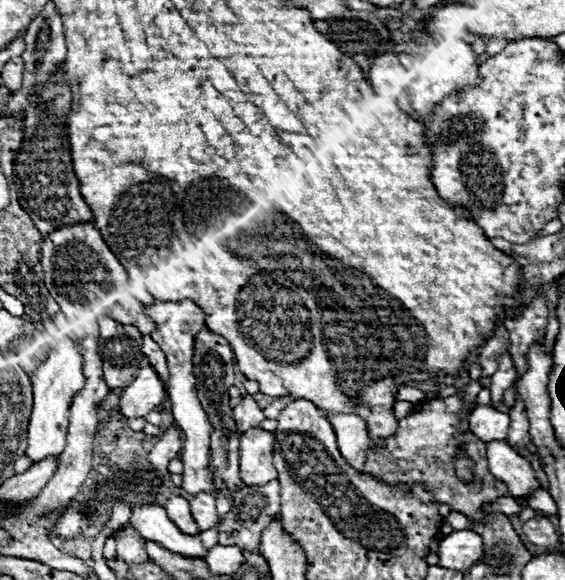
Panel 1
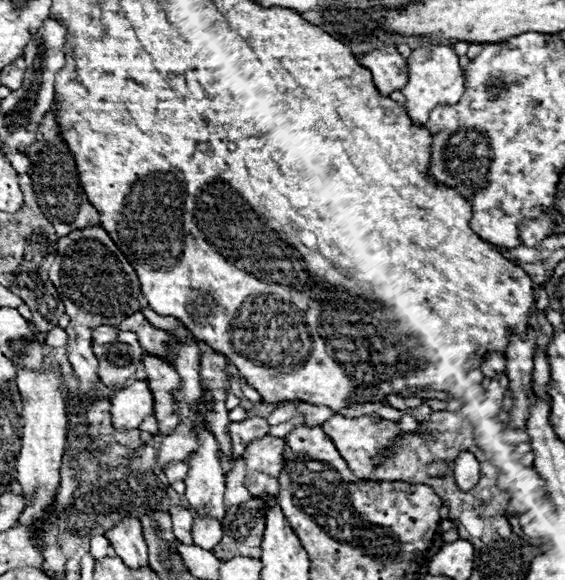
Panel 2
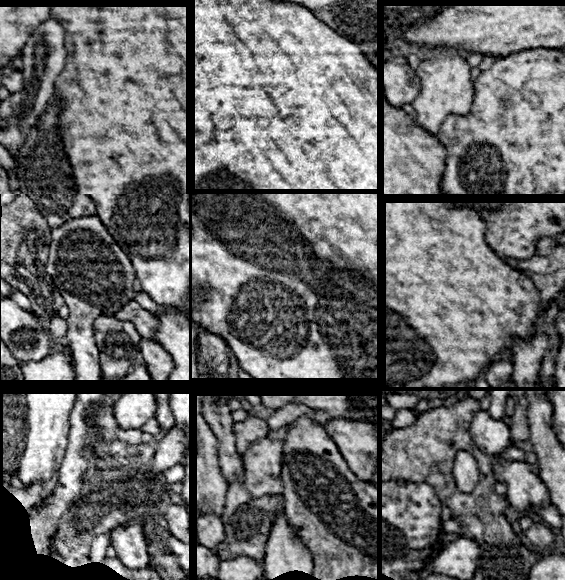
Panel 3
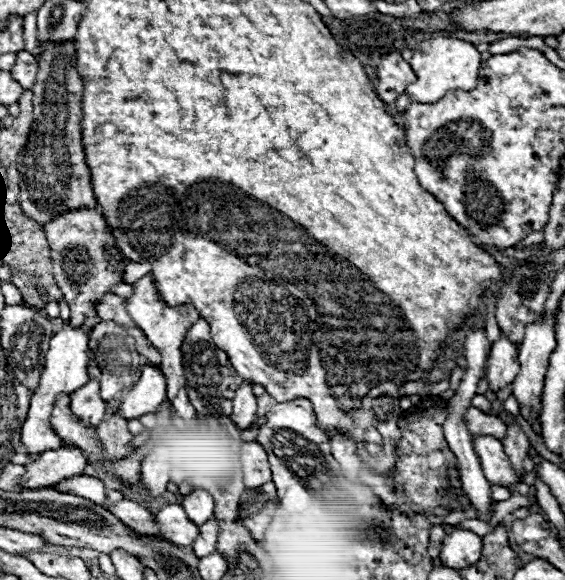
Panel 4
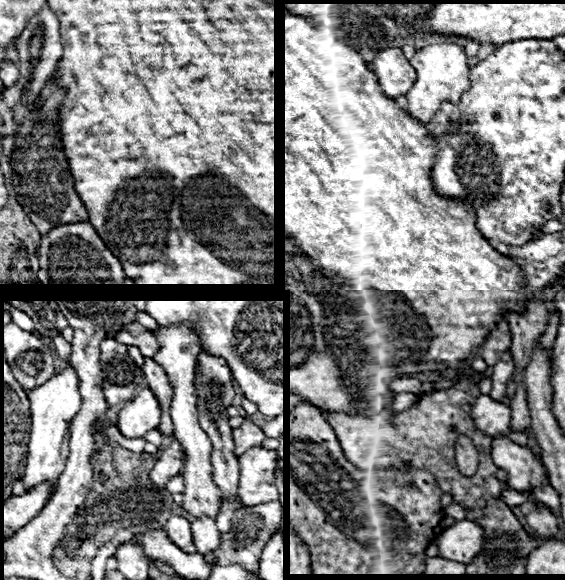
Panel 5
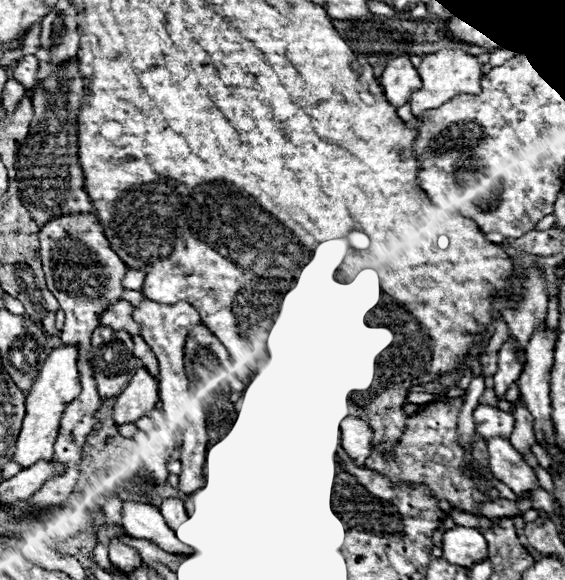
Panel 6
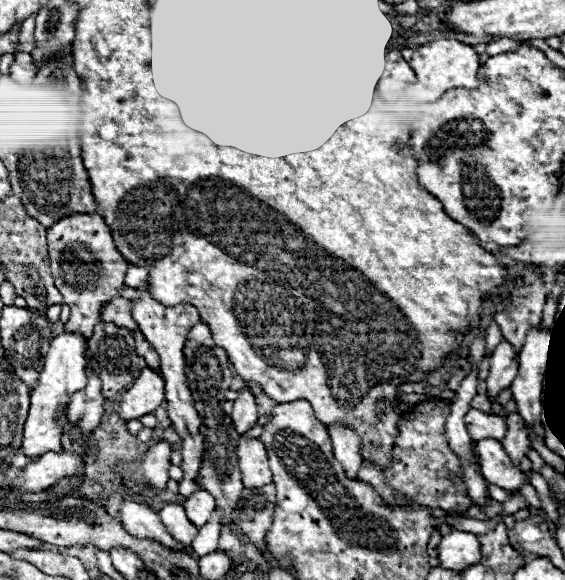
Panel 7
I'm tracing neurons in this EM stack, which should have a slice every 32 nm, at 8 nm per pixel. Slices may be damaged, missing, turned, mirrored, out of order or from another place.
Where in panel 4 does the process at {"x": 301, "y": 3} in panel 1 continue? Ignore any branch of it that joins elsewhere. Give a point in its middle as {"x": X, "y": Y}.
{"x": 343, "y": 2}

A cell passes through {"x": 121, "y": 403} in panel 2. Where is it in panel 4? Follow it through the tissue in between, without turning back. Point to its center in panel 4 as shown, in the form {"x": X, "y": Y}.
{"x": 146, "y": 398}

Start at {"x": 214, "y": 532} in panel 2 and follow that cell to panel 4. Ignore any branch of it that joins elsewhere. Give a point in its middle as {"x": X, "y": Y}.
{"x": 200, "y": 506}

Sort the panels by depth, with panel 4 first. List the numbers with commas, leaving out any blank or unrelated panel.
4, 7, 6, 1, 5, 3, 2

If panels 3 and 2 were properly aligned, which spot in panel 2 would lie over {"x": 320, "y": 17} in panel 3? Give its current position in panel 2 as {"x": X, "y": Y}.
{"x": 311, "y": 18}

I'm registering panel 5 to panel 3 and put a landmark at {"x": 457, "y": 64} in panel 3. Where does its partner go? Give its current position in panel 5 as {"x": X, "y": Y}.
{"x": 451, "y": 55}

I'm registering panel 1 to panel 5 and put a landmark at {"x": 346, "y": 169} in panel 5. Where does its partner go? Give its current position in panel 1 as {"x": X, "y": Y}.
{"x": 345, "y": 155}

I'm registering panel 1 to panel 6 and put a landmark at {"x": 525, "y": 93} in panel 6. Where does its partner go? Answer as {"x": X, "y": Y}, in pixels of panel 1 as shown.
{"x": 527, "y": 82}

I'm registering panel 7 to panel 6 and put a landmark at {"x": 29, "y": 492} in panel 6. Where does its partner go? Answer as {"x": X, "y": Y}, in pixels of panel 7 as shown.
{"x": 38, "y": 488}

